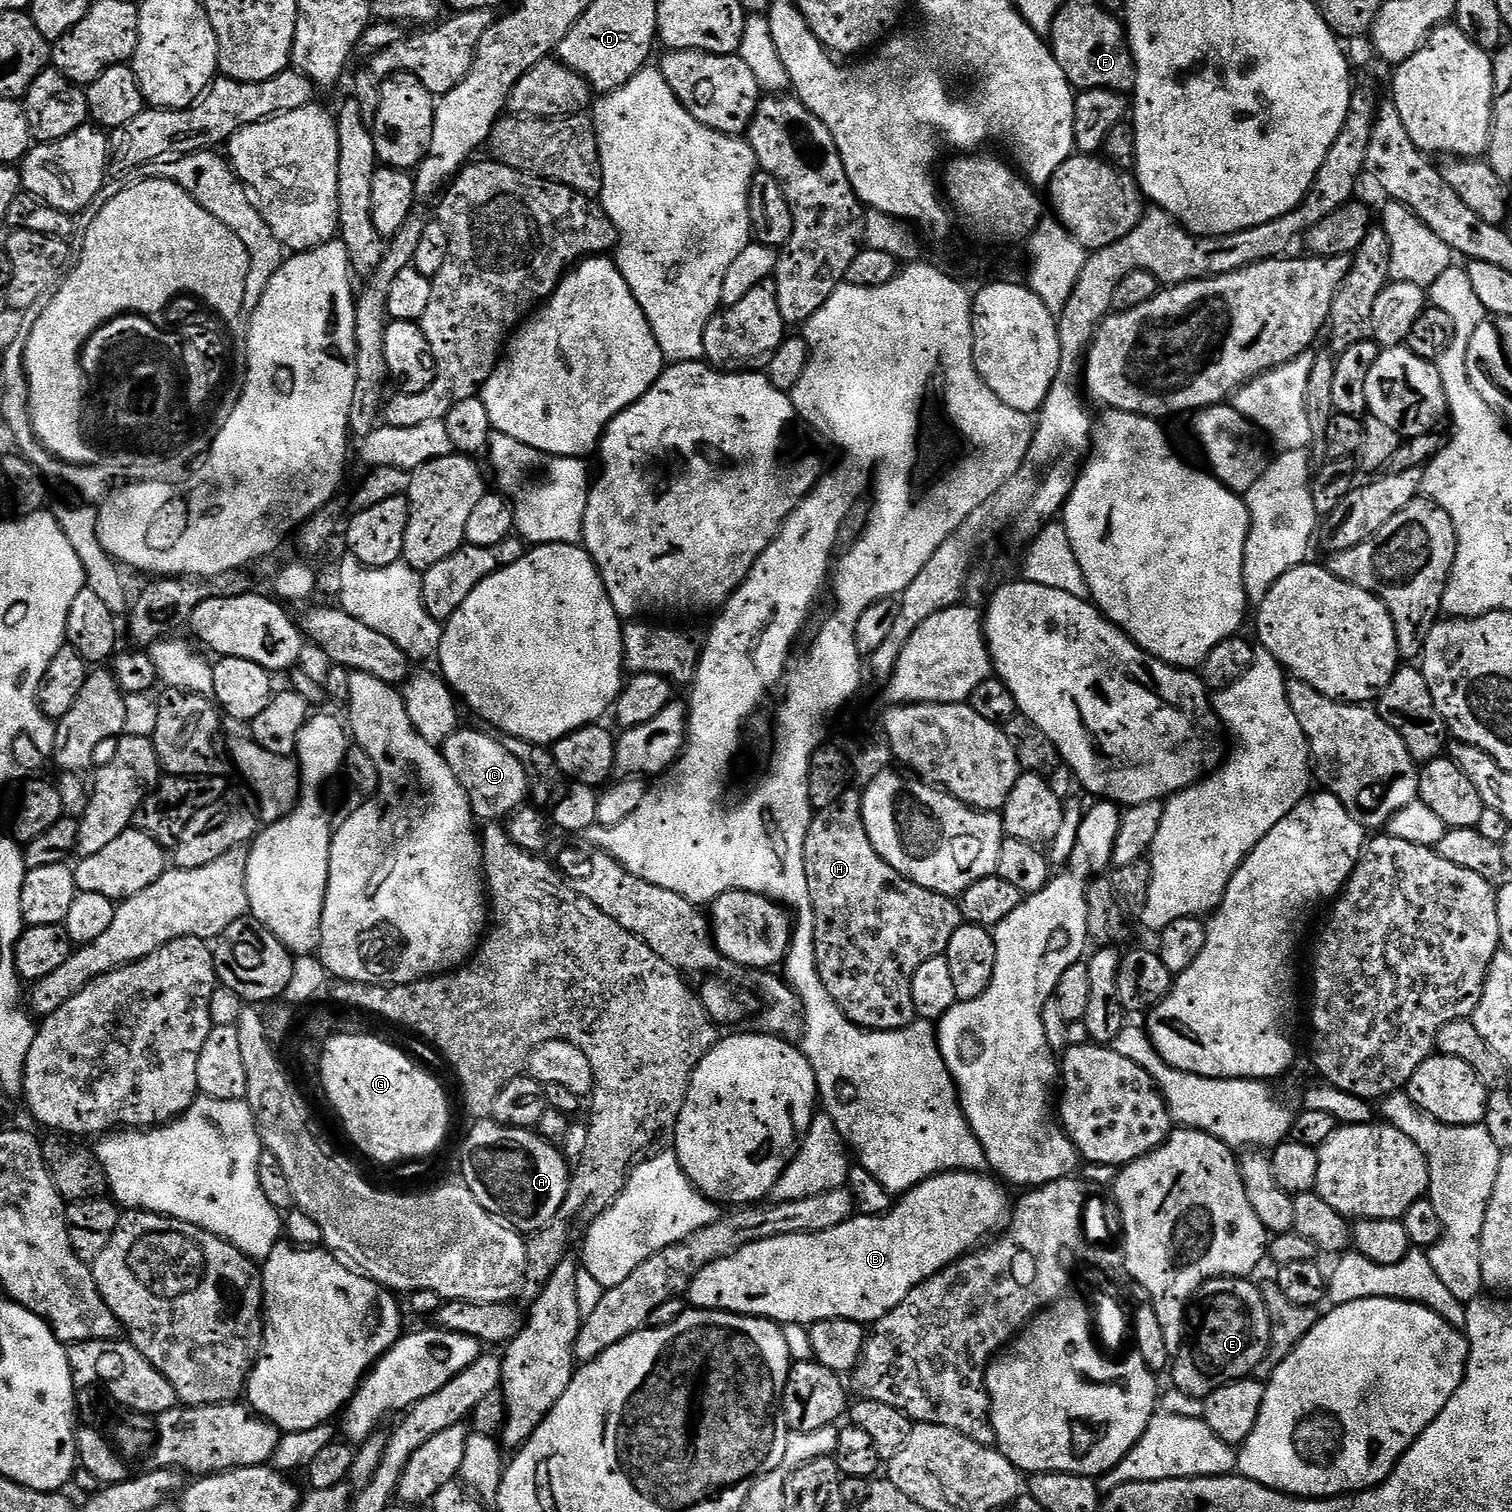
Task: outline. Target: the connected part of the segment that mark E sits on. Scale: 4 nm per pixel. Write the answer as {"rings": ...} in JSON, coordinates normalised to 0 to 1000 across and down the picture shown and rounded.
{"rings":[[[825,845],[799,847],[795,854],[797,860],[787,868],[787,886],[774,905],[774,915],[779,919],[796,925],[813,914],[825,913],[830,908],[841,889],[841,870],[836,862],[835,854],[828,848]]]}

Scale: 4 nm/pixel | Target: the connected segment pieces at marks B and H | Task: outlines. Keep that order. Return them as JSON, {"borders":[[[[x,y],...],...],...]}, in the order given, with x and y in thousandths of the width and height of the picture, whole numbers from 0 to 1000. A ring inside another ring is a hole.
{"borders":[[[[650,774],[622,775],[597,789],[584,804],[567,803],[563,807],[557,808],[557,811],[552,811],[552,813],[496,821],[485,829],[475,832],[464,839],[455,851],[454,859],[459,865],[503,870],[517,877],[536,877],[542,873],[552,872],[566,873],[569,877],[576,876],[591,866],[591,864],[594,864],[597,858],[599,858],[599,856],[602,856],[602,853],[607,851],[610,847],[614,847],[632,833],[649,825],[665,809],[668,802],[668,794],[667,796],[667,791],[664,789],[665,784],[655,777],[651,777],[653,776]]],[[[568,523],[558,524],[557,528],[554,528],[554,530],[542,535],[538,539],[532,560],[532,569],[533,570],[533,581],[536,586],[537,601],[540,603],[540,638],[541,644],[544,647],[544,652],[546,652],[546,655],[549,655],[549,660],[552,660],[554,663],[554,665],[558,669],[560,673],[565,676],[569,680],[576,680],[578,683],[593,683],[595,680],[602,679],[603,675],[606,674],[604,657],[603,657],[604,644],[607,644],[607,639],[610,639],[610,636],[615,636],[615,634],[626,630],[628,620],[631,620],[631,618],[636,610],[634,597],[629,593],[624,593],[618,589],[612,589],[610,586],[607,586],[600,579],[591,575],[591,573],[587,571],[581,565],[581,562],[578,562],[578,560],[573,552],[570,538],[570,526]]]]}

